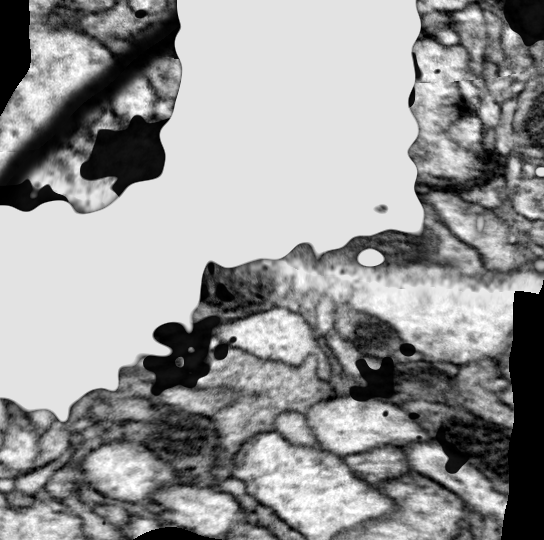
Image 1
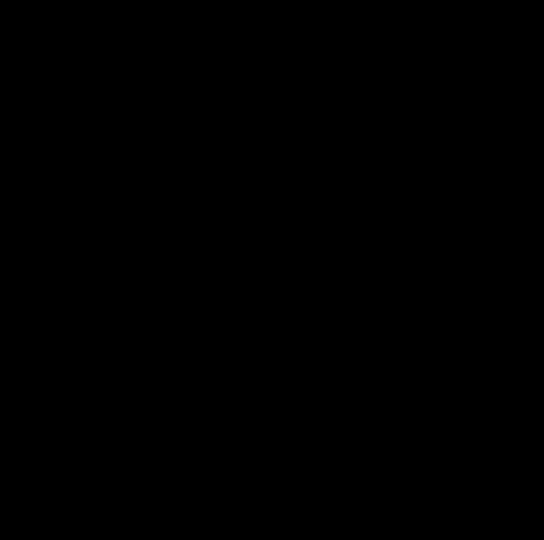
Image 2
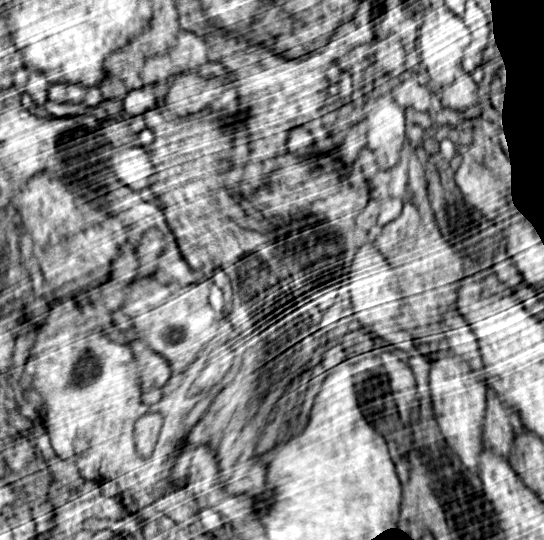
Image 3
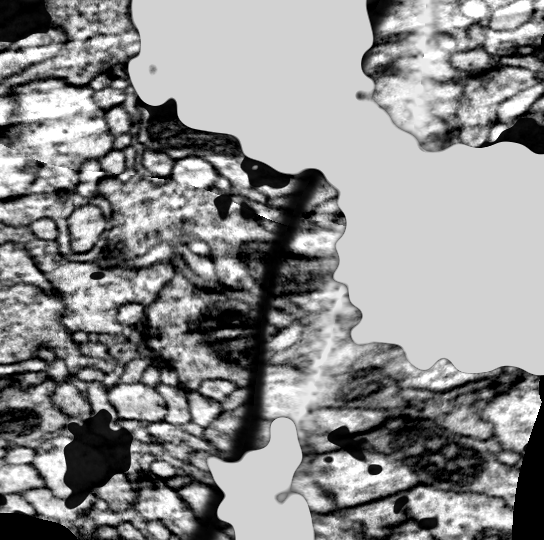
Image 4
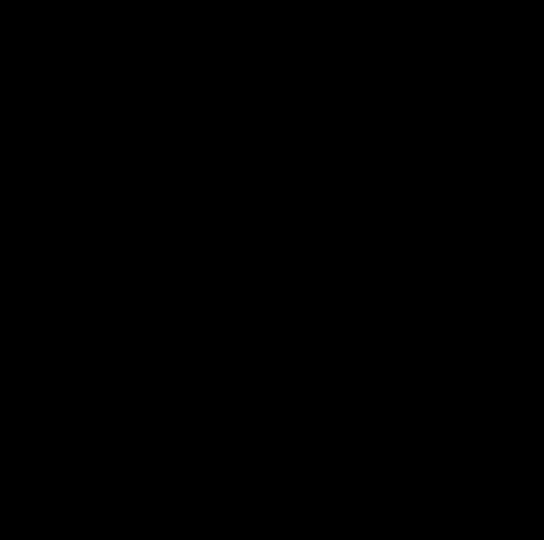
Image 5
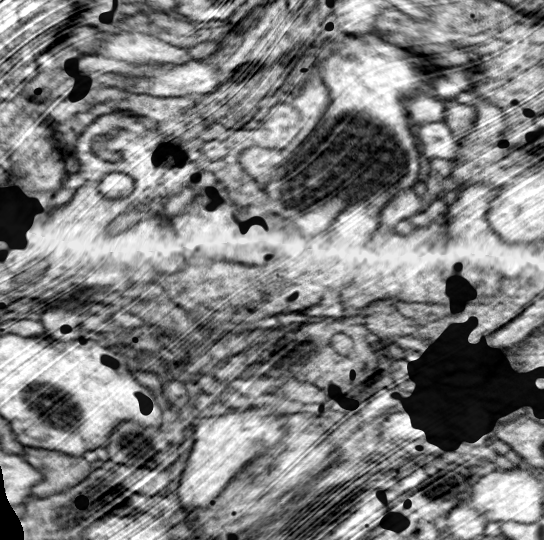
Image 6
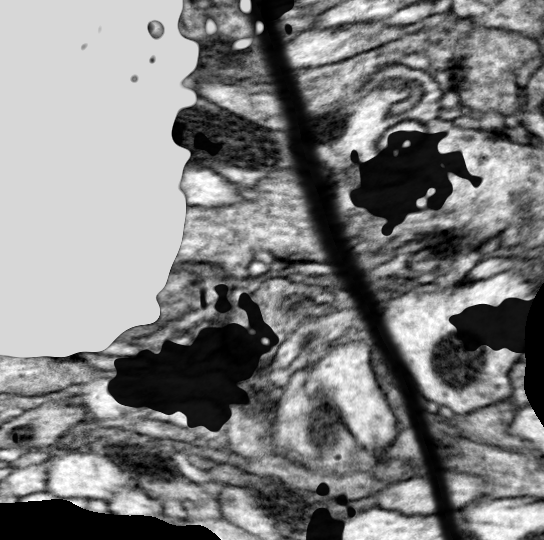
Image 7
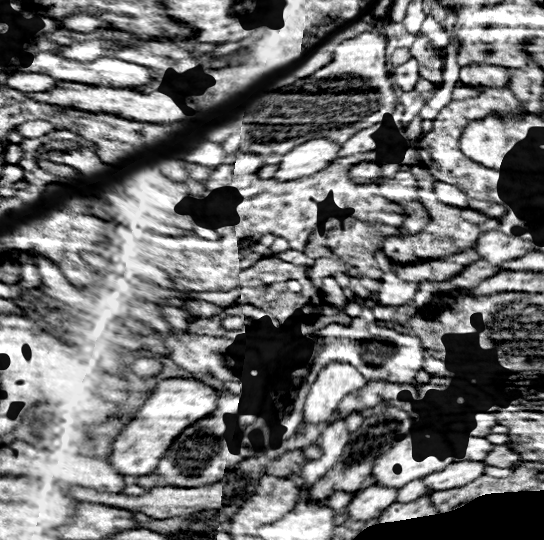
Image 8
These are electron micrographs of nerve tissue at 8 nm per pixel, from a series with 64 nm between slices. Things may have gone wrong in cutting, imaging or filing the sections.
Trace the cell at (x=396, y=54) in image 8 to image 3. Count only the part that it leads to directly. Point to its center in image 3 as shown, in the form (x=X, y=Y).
(x=64, y=110)

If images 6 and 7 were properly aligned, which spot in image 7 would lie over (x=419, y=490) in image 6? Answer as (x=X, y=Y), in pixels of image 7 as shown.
(x=180, y=478)

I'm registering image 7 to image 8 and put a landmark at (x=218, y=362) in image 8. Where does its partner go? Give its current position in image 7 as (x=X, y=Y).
(x=328, y=332)

